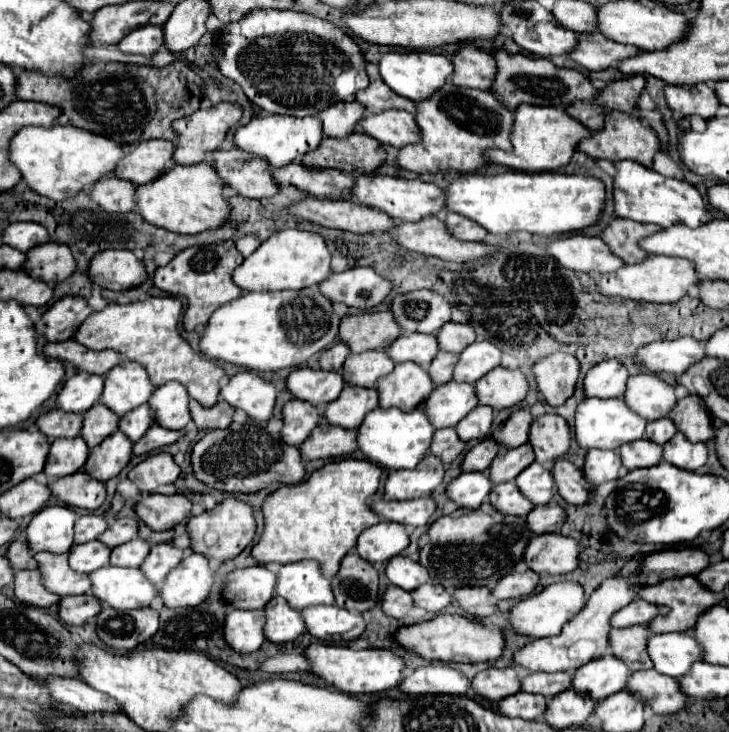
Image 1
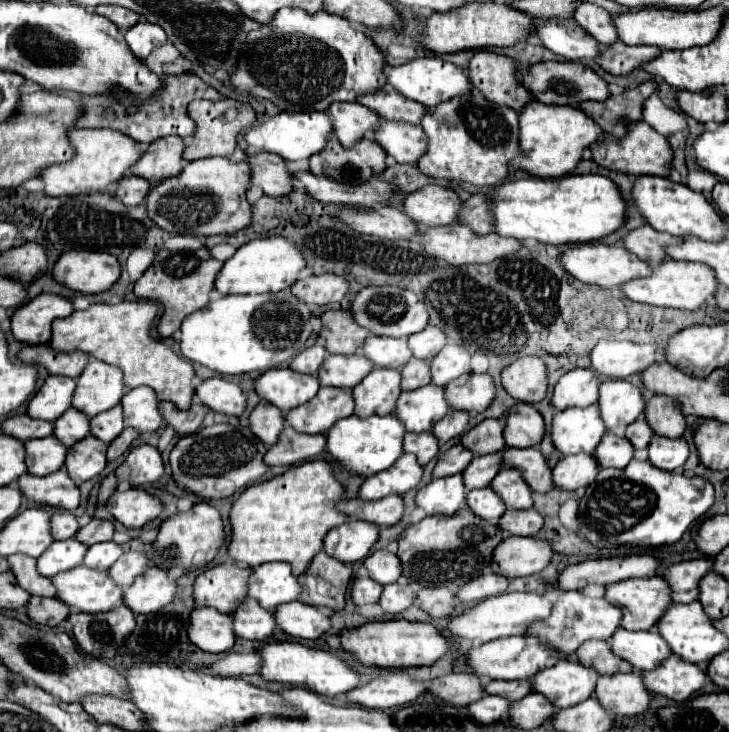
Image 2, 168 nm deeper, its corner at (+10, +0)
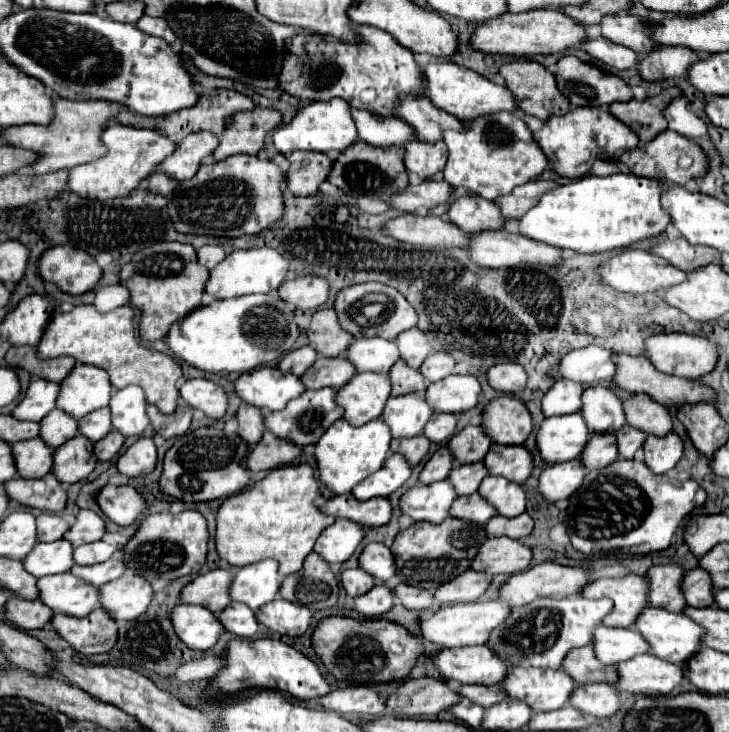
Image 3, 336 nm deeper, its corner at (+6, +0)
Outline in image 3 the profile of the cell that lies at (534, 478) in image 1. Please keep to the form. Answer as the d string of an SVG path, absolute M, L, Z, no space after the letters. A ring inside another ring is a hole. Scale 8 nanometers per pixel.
M487 475L477 493L489 503L495 507L497 515L503 515L503 517L517 517L525 511L525 491L521 485L517 483L511 483L507 481L505 477L493 477L493 475Z

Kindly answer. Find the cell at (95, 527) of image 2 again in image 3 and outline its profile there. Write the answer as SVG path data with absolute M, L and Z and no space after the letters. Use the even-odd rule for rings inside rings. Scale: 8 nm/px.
M87 509L77 511L77 519L71 525L71 529L63 535L73 547L79 547L83 543L93 543L99 541L105 535L105 523L103 519Z

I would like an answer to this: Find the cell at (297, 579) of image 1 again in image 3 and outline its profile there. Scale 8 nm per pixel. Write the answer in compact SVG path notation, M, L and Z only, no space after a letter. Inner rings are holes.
M263 559L237 571L229 587L229 597L257 611L261 605L277 597L279 585L281 577L277 575L277 563L273 559Z

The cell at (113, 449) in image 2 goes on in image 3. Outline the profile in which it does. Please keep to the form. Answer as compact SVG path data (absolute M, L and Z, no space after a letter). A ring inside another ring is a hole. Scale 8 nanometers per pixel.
M111 431L109 435L105 435L101 441L97 441L93 445L93 453L99 461L111 461L111 457L115 457L123 445L125 437L117 431Z

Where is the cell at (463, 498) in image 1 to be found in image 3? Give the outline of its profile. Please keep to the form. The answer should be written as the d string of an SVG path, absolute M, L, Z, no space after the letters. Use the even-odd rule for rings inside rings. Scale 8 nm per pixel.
M437 481L433 485L415 485L399 499L399 509L413 521L441 523L449 513L449 507L457 493L449 481Z

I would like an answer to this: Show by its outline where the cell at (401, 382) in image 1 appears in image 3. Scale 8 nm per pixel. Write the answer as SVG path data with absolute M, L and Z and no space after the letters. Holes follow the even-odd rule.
M357 373L353 379L337 391L337 405L343 409L343 419L353 427L379 419L389 399L391 383L387 375Z

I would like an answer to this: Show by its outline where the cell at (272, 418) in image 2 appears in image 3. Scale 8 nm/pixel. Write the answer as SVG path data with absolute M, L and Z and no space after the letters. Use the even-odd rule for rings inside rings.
M241 403L237 413L235 413L235 419L239 423L237 427L237 435L247 441L249 445L255 445L261 435L265 433L265 425L263 425L263 413L257 411L257 407L249 407L247 403Z

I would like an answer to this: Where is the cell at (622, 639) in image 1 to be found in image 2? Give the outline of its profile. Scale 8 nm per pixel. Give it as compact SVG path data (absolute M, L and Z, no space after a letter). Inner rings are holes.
M591 639L591 641L581 643L577 649L577 657L581 659L581 663L593 663L593 667L597 667L597 671L601 671L601 675L633 671L633 665L627 663L625 659L619 659L613 653L611 643L601 641L601 639Z

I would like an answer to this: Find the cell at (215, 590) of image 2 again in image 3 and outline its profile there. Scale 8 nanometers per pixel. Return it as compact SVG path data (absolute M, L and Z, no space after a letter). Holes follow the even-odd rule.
M219 567L215 571L197 575L191 583L181 589L181 603L201 605L209 611L217 613L229 605L229 583L233 575L227 567Z

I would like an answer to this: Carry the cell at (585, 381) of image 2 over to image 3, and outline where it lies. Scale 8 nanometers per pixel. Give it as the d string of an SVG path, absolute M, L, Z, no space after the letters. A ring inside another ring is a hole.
M567 379L555 381L553 387L541 399L541 411L545 417L553 415L569 415L577 413L581 407L581 383L573 383Z

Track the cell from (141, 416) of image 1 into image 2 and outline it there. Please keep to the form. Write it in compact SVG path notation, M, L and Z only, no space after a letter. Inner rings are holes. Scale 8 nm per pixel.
M117 405L109 411L103 411L101 415L91 419L91 433L105 443L111 443L123 429L125 429L125 423L123 423L123 407L121 405Z

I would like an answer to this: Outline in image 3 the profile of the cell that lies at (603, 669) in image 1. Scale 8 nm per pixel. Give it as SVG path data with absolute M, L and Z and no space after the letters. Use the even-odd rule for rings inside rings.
M511 667L503 677L503 689L509 699L523 701L533 713L555 711L567 705L577 685L565 671L541 671L533 667Z

